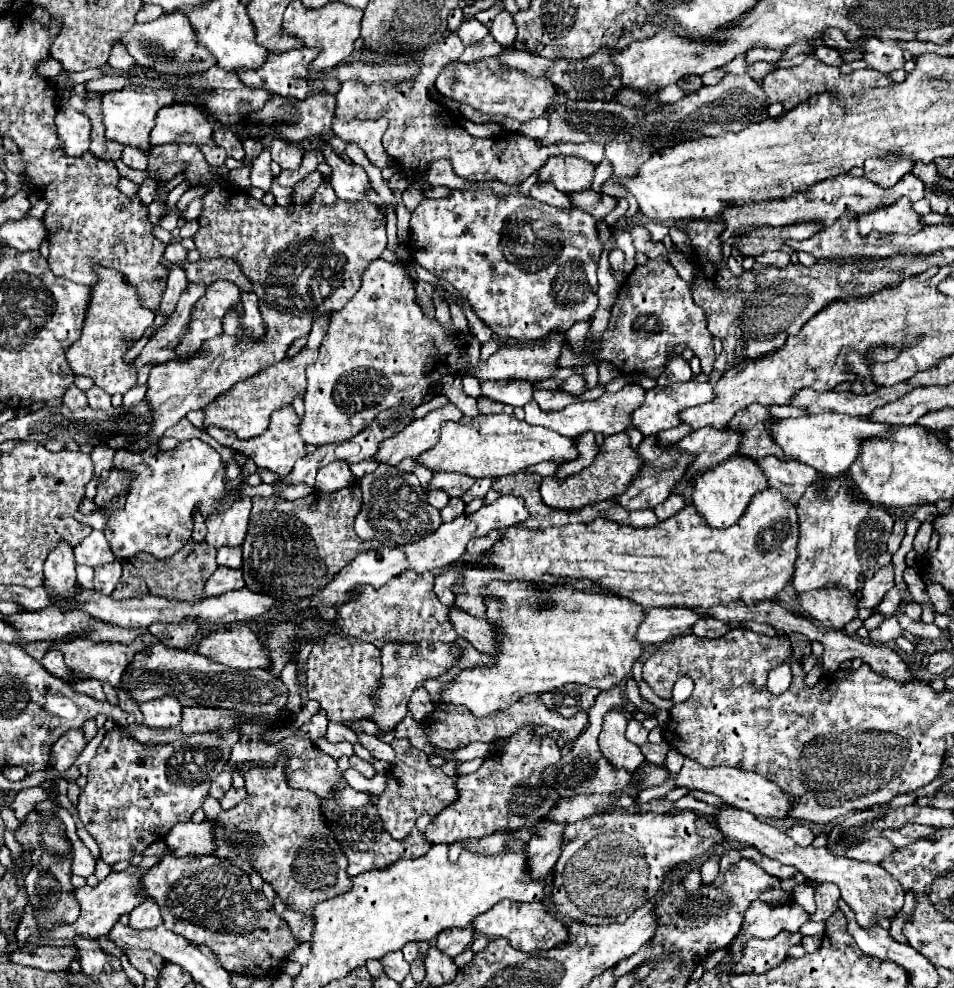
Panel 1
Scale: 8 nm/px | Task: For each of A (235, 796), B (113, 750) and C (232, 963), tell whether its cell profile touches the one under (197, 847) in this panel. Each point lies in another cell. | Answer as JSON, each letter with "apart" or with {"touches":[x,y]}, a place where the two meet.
{"A":"apart","B":{"touches":[175,824]},"C":{"touches":[188,855]}}

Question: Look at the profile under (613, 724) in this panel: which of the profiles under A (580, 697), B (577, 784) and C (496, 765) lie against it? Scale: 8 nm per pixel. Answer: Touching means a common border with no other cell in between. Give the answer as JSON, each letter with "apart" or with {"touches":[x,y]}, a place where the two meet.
{"A":"apart","B":{"touches":[601,750]},"C":"apart"}

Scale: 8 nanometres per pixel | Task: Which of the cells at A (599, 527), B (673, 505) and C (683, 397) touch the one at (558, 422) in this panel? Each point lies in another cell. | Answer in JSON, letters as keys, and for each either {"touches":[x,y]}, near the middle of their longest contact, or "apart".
{"A":"apart","B":"apart","C":{"touches":[635,410]}}

